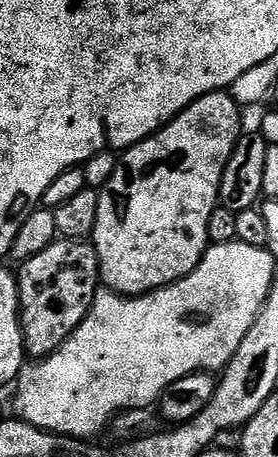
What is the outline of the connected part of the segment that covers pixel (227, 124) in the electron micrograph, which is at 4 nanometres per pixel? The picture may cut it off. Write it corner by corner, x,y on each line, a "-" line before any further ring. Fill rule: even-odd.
218,92
216,94
208,94
200,98
198,102
191,103
169,125
161,127
156,134
149,138
144,138
142,142
137,142
134,146
128,147
120,155
117,167
115,168
115,176
111,176
111,180
107,180
107,184
100,187
99,220
95,220
95,228
91,235
91,241
101,261
101,276
104,285
108,289
116,290
118,294
126,296
151,294
154,290
162,290
165,286
175,284
180,278
186,278
198,266
201,262
201,257
203,257
211,245
207,236
207,223
211,220
211,212
219,204
221,181
223,180
225,165
231,160
233,149
237,147
238,140
243,136
241,114
243,114
242,107
237,105
237,101
233,98
232,93

